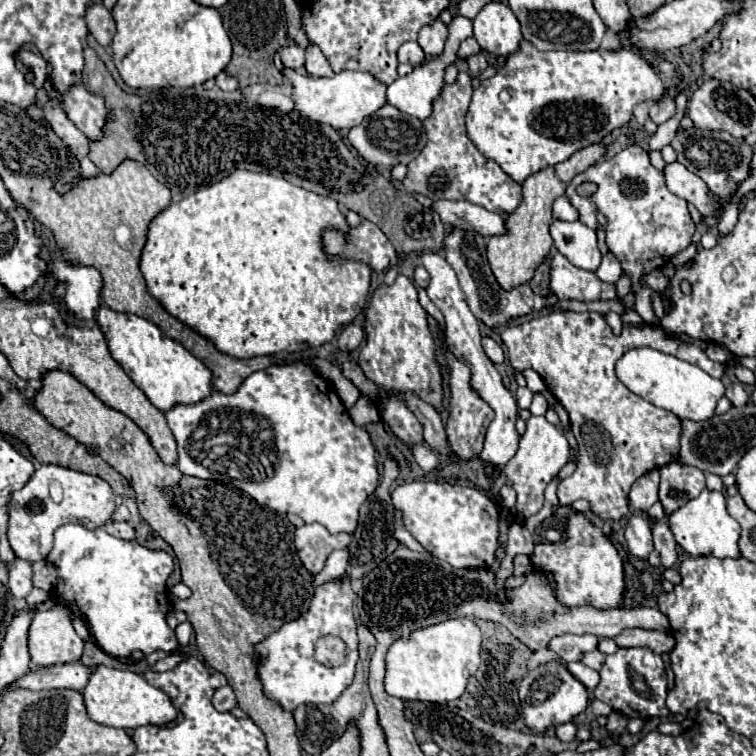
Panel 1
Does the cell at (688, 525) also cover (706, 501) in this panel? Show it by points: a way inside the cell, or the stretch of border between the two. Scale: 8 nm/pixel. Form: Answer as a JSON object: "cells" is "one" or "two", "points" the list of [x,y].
{"cells":"one","points":[[701,513]]}

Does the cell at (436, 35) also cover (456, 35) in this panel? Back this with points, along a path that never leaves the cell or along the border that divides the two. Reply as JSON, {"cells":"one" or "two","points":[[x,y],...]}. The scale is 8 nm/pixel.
{"cells":"two","points":[[427,58],[439,57],[443,53],[448,38],[447,26]]}

